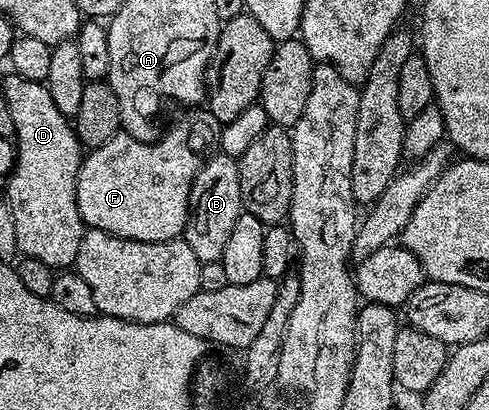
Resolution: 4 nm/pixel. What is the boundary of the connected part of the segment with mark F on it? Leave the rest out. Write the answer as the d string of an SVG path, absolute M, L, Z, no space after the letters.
M208 109L182 111L185 112L174 121L173 128L155 143L139 141L122 129L111 141L103 141L103 145L92 148L82 158L77 178L77 208L86 228L148 243L184 236L193 182L202 163L218 146L223 125Z

